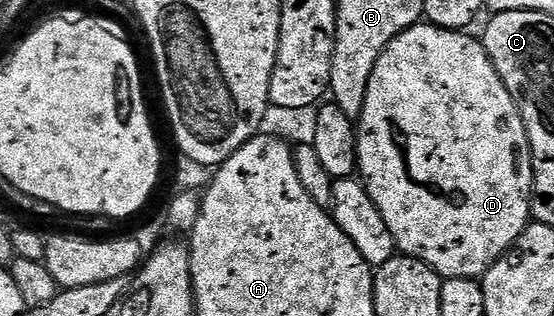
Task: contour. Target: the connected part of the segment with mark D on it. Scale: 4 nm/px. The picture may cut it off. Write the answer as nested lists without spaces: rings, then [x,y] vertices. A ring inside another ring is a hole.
[[[421,21],[416,26],[406,29],[378,57],[374,73],[370,73],[370,85],[366,89],[366,105],[362,109],[356,132],[356,161],[358,175],[367,187],[374,205],[382,213],[390,233],[394,233],[397,248],[403,254],[414,257],[430,269],[440,274],[441,280],[454,277],[480,279],[499,261],[508,250],[516,244],[516,239],[523,233],[530,222],[532,214],[532,154],[528,144],[526,125],[520,111],[512,100],[512,94],[506,89],[502,77],[494,69],[486,53],[483,42],[463,30],[436,27],[429,21]]]

